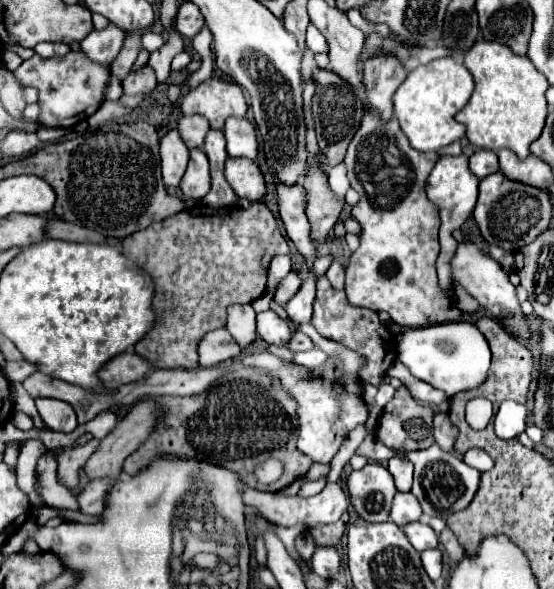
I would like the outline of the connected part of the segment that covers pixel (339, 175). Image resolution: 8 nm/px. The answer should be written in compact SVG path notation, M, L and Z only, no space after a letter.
M338 163L336 167L330 167L328 175L330 175L330 187L334 189L334 193L340 195L340 197L346 195L346 191L350 189L350 181L348 181L348 177L346 177L346 167L344 167L344 163Z

